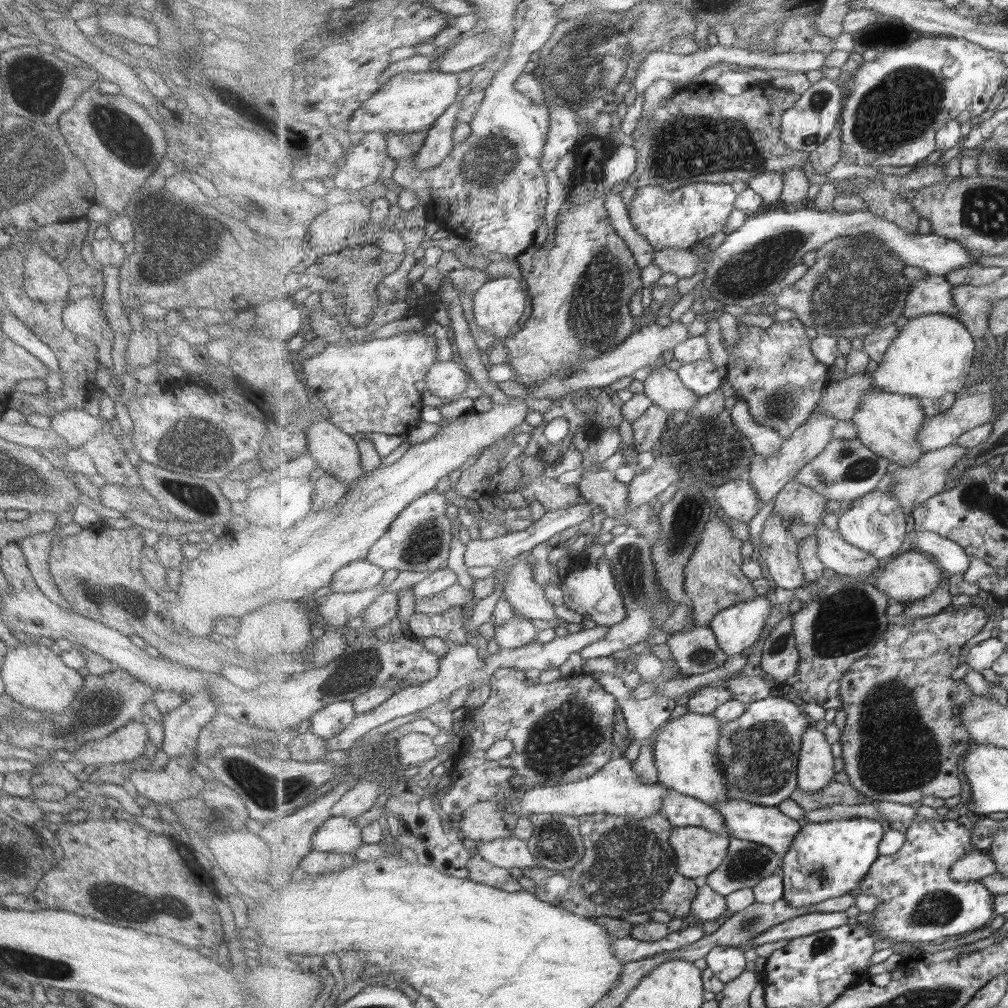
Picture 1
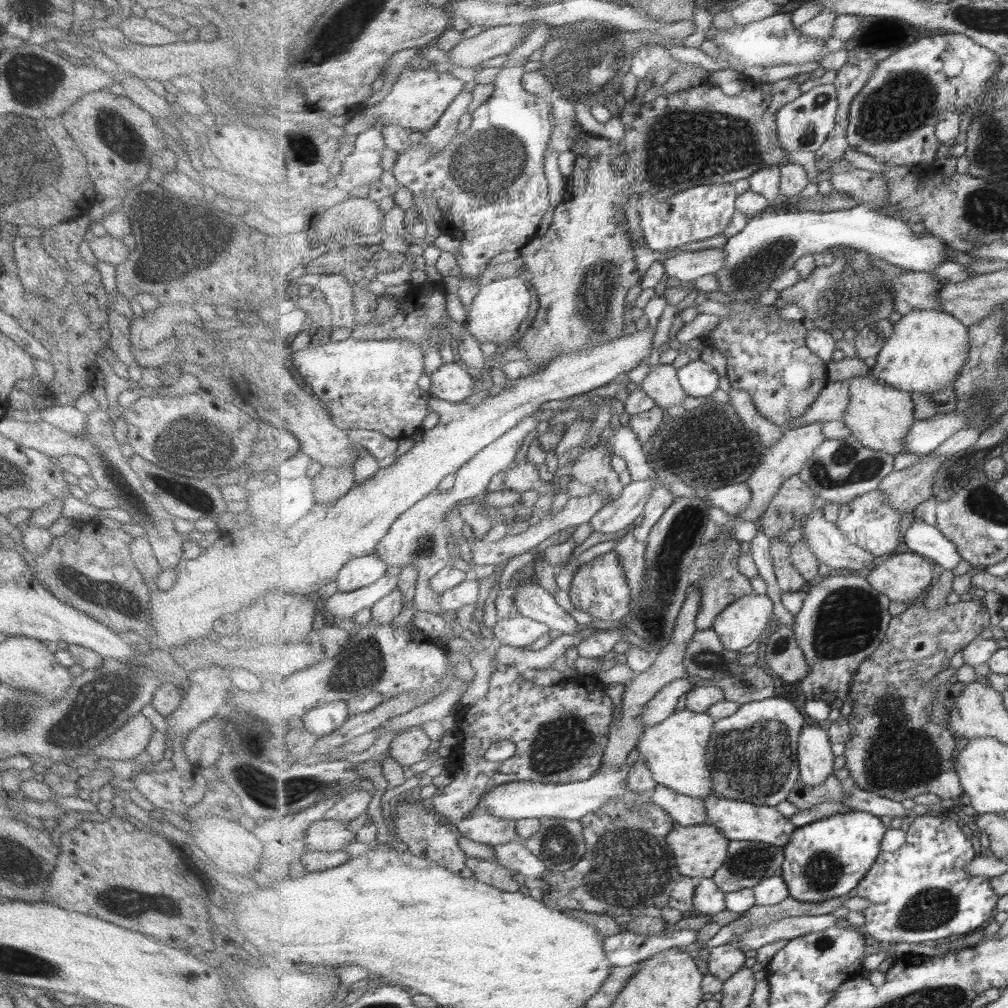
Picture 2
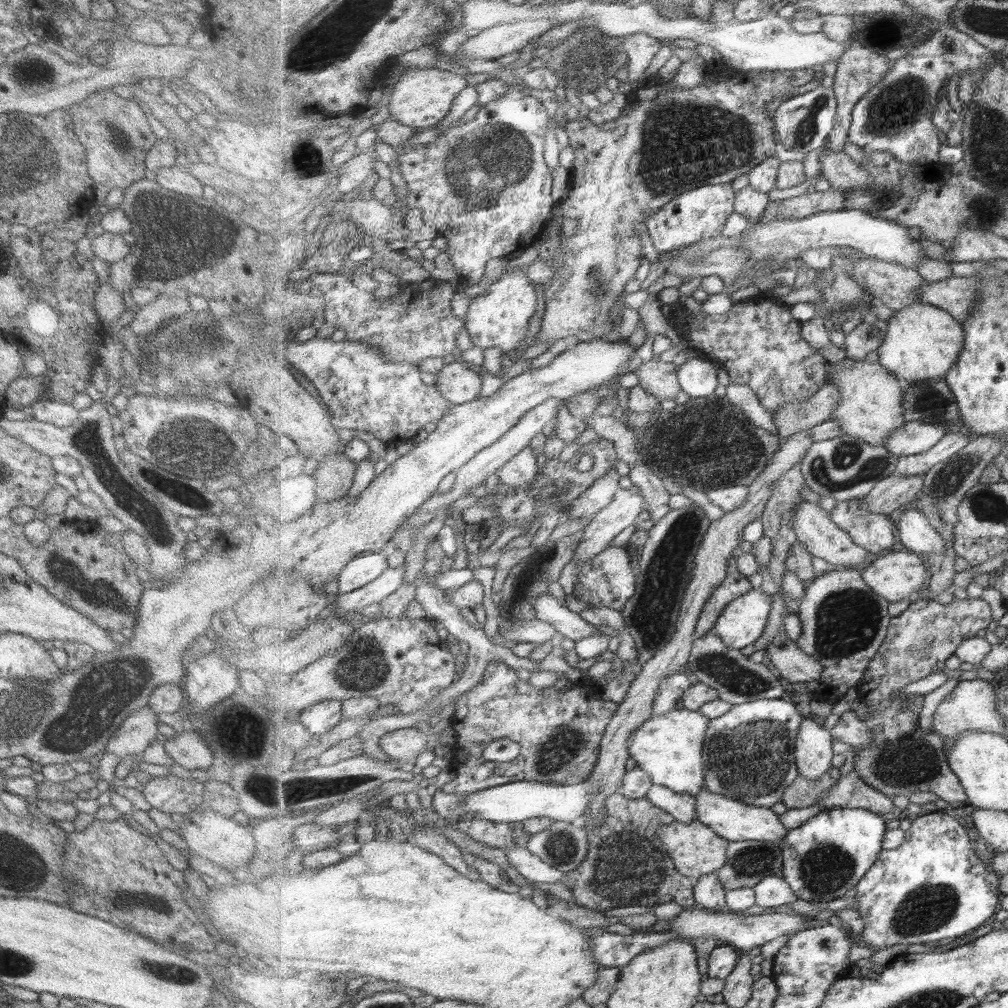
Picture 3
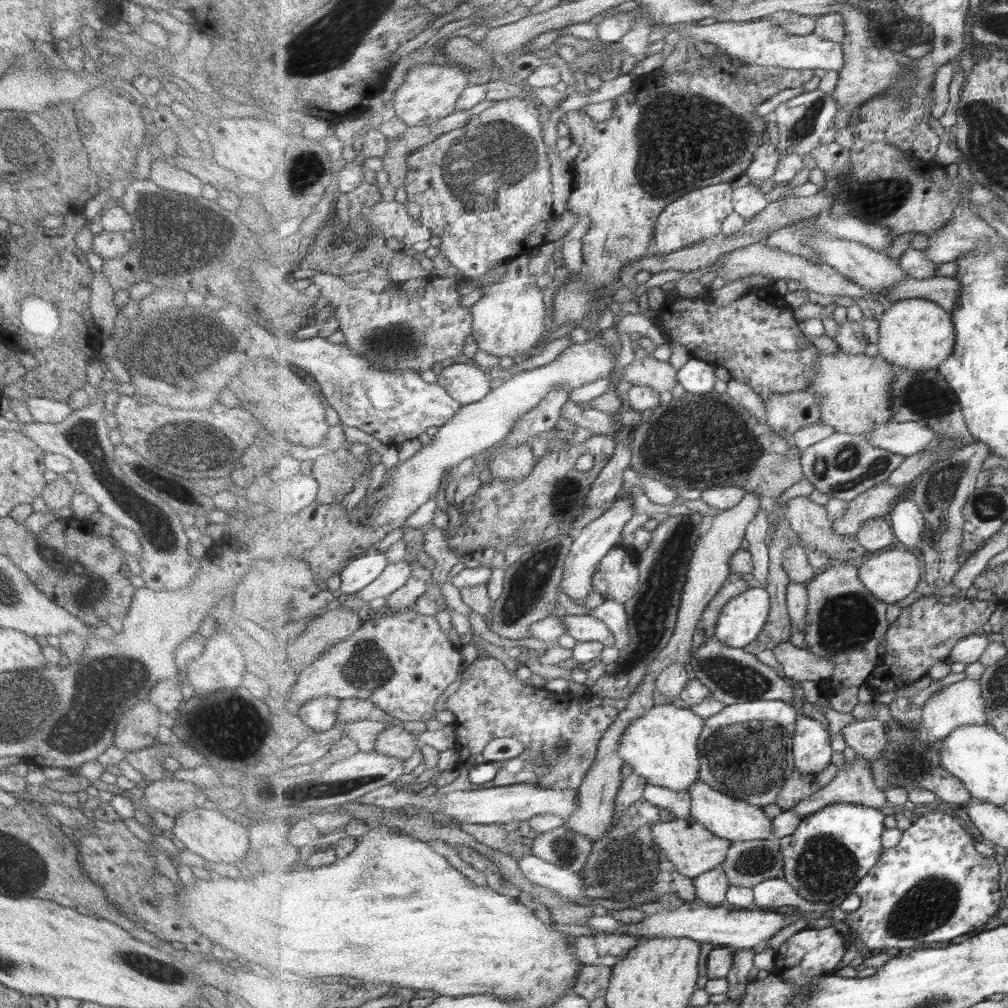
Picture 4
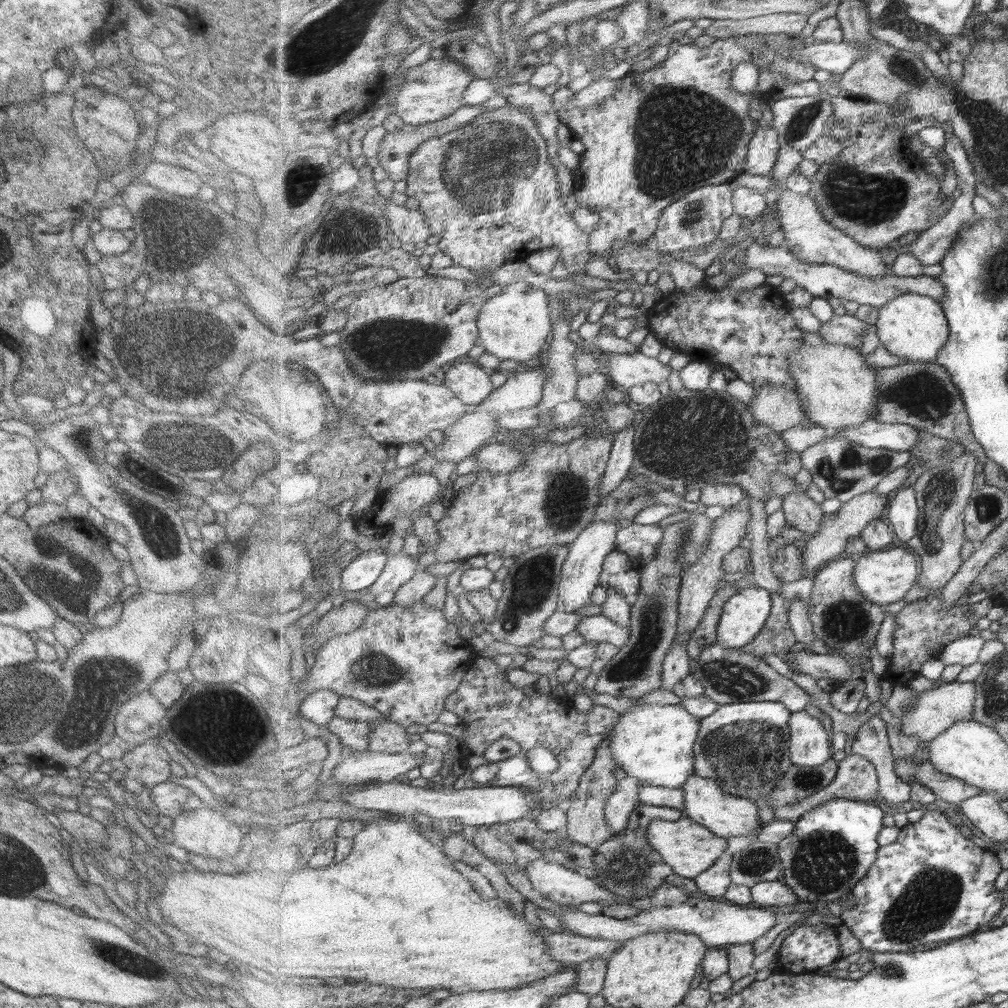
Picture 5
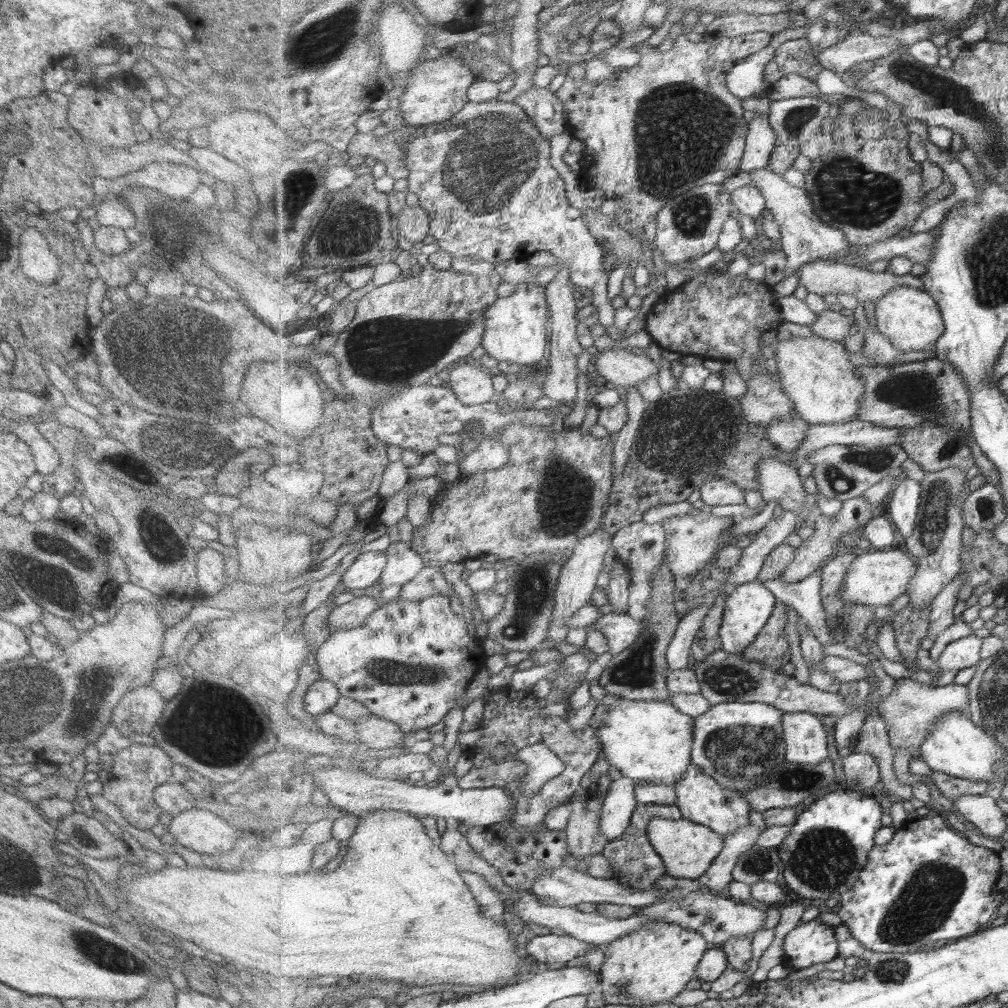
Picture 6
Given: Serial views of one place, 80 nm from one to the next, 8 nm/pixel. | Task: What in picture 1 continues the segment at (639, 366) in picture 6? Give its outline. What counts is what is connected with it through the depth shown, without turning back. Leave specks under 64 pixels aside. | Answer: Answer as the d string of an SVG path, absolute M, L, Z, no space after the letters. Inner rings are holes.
M664 364L663 367L649 374L643 384L644 393L653 399L655 405L659 405L669 414L681 410L689 412L700 397L685 386L678 371L670 370Z

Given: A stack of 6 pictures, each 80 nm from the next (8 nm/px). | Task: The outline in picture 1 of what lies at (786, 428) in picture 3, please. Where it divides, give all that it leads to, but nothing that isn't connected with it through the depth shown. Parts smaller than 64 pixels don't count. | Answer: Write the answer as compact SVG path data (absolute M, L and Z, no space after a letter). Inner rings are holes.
M855 373L847 379L833 379L824 390L817 411L828 412L839 421L851 421L862 403L864 392L876 387L874 380L865 373Z

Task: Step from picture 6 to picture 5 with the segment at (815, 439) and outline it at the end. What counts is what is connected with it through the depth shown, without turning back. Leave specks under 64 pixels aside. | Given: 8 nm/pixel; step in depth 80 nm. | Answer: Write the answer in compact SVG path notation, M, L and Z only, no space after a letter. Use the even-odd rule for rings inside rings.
M877 419L866 420L860 426L836 430L829 437L845 437L869 448L886 448L895 452L912 452L920 440L921 431L912 424L889 424Z

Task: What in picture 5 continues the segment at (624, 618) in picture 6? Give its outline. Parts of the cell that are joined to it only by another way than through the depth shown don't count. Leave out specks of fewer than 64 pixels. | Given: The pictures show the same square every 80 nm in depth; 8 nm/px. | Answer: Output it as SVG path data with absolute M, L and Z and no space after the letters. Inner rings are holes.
M600 614L583 618L577 626L577 631L587 643L607 642L622 649L630 641L629 627L619 627L611 619Z

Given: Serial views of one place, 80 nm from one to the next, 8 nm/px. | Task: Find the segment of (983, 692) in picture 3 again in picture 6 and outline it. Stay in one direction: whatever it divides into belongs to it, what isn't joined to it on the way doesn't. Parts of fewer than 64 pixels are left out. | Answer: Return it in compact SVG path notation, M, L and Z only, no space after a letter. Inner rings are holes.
M905 678L896 681L891 694L885 699L878 698L876 709L889 725L889 736L894 748L907 748L915 758L920 754L920 746L927 740L940 718L950 712L968 712L969 705L967 685L951 683L947 686L929 688L928 685Z

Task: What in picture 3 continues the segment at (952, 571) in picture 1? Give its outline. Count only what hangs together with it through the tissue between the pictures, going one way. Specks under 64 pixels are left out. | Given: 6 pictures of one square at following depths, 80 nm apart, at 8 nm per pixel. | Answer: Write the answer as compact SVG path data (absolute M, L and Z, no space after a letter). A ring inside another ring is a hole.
M915 505L902 511L897 530L901 543L913 553L929 558L929 555L945 551L945 538Z

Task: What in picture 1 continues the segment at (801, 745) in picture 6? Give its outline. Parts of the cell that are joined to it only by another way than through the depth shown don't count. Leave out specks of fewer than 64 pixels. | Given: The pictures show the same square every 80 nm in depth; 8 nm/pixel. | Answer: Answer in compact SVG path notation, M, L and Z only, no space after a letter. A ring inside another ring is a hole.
M813 725L805 731L798 762L798 787L805 792L824 790L835 780L835 756L824 732Z

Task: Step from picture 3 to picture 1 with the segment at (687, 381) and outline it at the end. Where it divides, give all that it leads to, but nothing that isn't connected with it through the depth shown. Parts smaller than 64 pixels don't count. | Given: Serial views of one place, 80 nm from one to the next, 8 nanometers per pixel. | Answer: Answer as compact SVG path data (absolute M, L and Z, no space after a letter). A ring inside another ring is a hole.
M707 360L683 364L679 367L678 373L685 386L699 396L707 396L707 394L715 392L723 380L717 366Z

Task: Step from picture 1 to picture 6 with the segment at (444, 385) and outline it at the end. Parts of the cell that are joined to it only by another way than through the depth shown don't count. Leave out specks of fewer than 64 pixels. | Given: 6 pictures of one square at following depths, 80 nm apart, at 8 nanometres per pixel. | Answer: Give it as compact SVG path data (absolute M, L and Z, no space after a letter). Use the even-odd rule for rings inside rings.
M469 360L449 370L447 381L459 400L469 406L491 402L495 396L489 373L482 372L475 362Z

